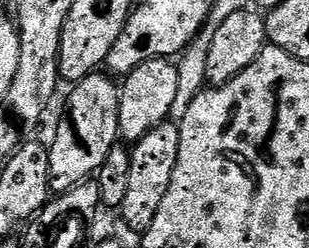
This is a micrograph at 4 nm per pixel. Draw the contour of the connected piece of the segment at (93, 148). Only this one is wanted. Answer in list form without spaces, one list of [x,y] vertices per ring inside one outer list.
[[[95,72],[71,85],[62,116],[56,128],[56,136],[48,146],[49,187],[53,193],[62,193],[89,179],[97,173],[108,152],[118,138],[118,86],[105,73]]]

